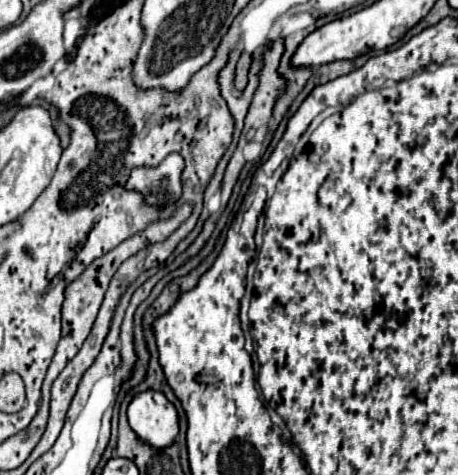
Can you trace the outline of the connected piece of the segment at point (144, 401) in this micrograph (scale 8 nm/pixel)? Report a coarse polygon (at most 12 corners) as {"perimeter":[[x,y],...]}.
{"perimeter":[[136,393],[128,423],[152,447],[178,435],[178,415],[164,393]]}

